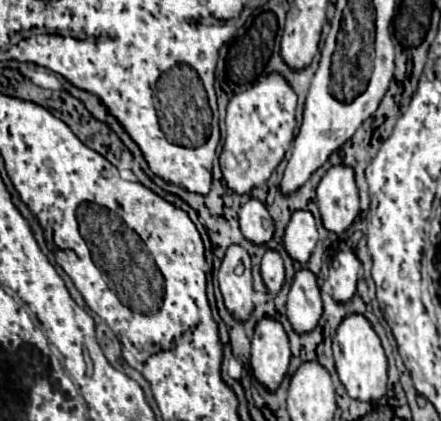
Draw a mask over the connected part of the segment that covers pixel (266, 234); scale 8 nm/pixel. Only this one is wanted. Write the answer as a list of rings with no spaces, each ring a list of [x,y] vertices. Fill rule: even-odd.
[[[250,199],[240,207],[240,229],[246,239],[256,245],[262,245],[272,239],[274,235],[274,221],[266,207],[258,199]]]

